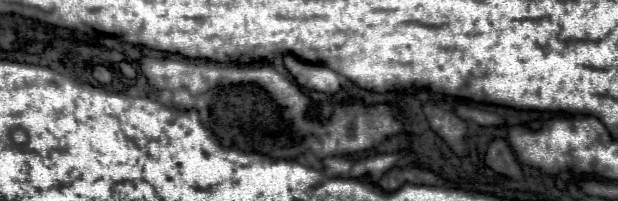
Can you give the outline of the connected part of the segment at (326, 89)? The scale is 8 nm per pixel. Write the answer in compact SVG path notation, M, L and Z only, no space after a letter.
M284 56L282 64L290 72L290 76L298 82L298 86L306 90L314 90L322 94L336 94L340 90L340 74L336 74L326 66L308 64L294 56Z

